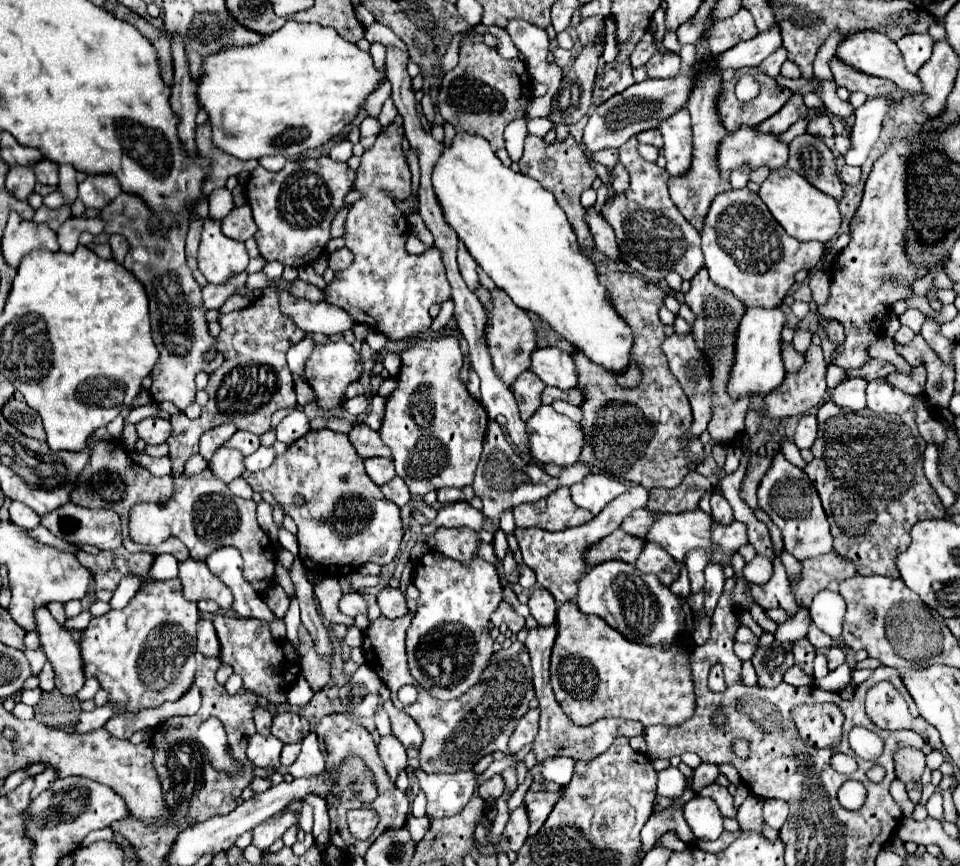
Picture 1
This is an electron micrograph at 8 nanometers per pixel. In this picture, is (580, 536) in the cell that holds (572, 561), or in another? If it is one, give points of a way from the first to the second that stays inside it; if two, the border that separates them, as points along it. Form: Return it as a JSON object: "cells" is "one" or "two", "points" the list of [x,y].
{"cells":"one","points":[[573,548]]}

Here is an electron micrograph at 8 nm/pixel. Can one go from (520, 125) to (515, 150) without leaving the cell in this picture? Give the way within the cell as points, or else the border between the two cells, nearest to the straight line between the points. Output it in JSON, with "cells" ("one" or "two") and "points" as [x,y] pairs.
{"cells":"one","points":[[515,138]]}

